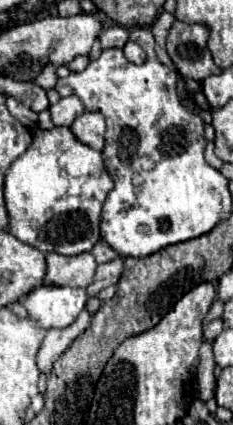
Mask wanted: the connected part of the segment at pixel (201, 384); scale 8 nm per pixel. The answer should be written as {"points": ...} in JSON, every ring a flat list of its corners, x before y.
{"points":[[202,342,200,346,200,362,198,362,198,398,206,402,214,396,216,380,214,380,214,354,212,354,212,342]]}

